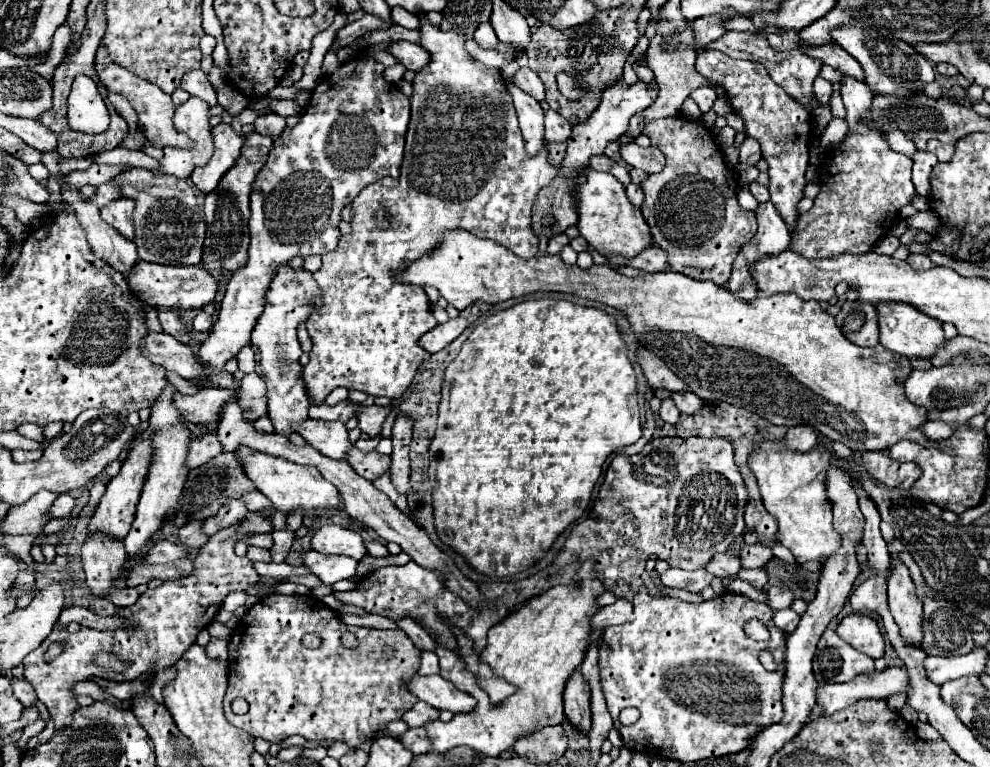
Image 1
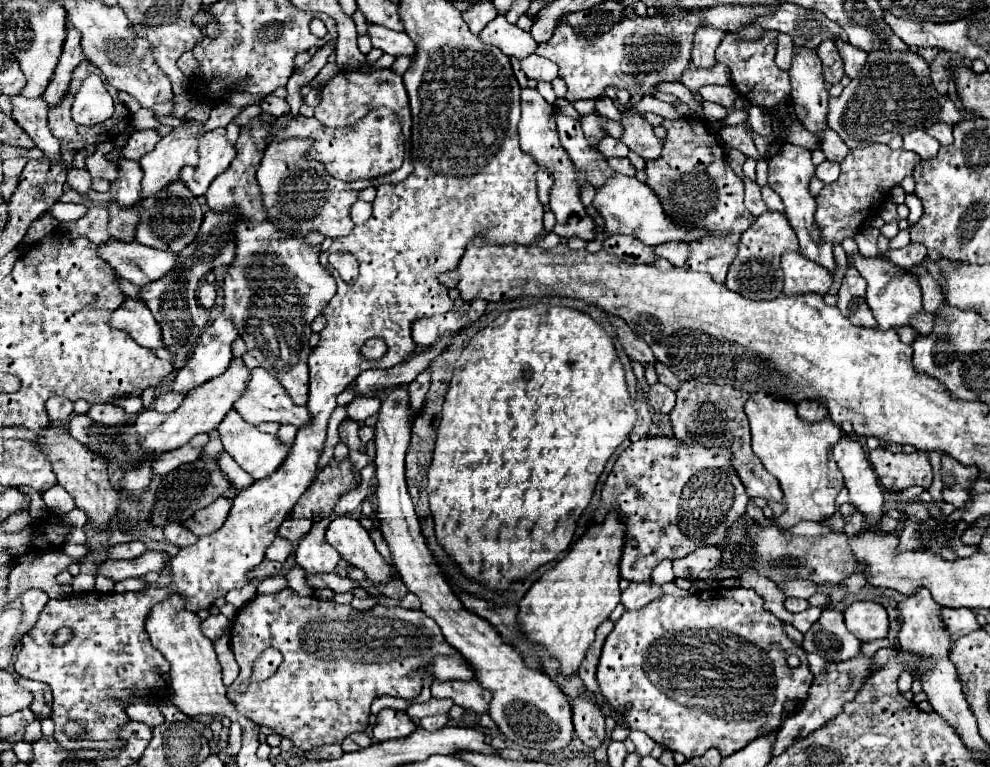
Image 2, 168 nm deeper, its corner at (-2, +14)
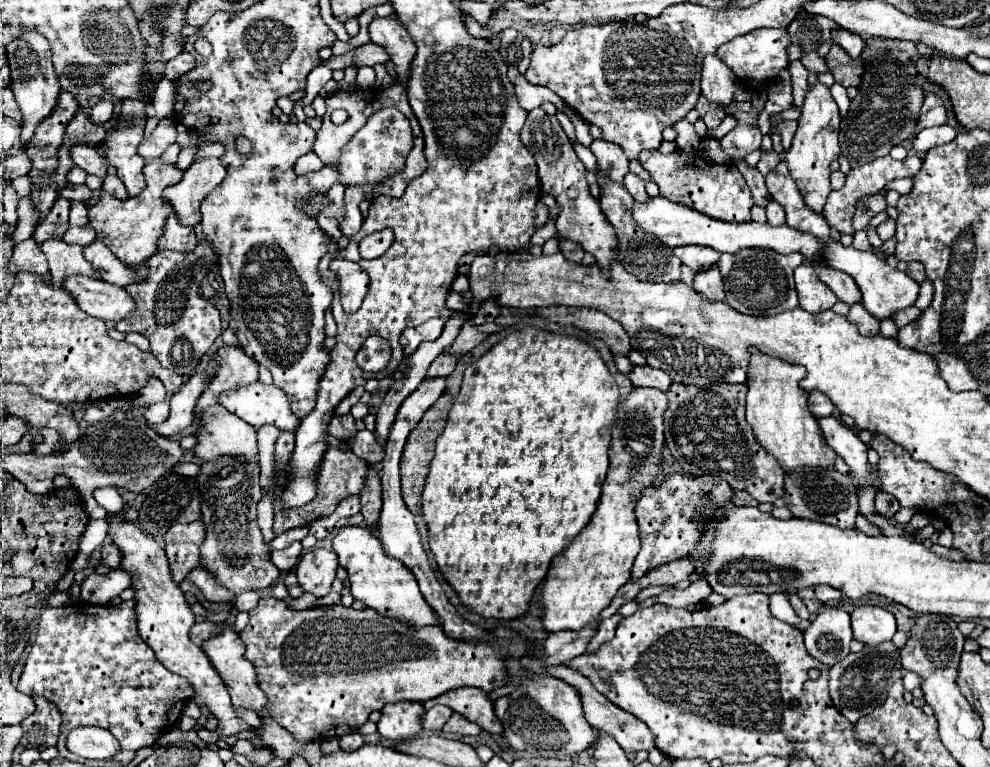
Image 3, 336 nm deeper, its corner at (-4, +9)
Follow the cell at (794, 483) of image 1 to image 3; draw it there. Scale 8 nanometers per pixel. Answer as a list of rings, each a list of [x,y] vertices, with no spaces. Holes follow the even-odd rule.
[[[749,347],[749,353],[751,353],[751,363],[749,363],[749,375],[747,375],[747,385],[749,385],[747,421],[755,429],[755,437],[761,443],[761,447],[765,447],[769,453],[773,453],[773,457],[777,457],[779,465],[785,471],[793,471],[793,469],[799,469],[803,465],[833,467],[835,451],[825,443],[825,437],[821,433],[817,419],[807,409],[807,397],[809,395],[799,387],[799,381],[805,377],[805,369],[801,369],[801,365],[791,365],[791,363],[779,361],[775,357],[769,357],[769,355],[761,353],[759,349],[753,349],[753,347]]]

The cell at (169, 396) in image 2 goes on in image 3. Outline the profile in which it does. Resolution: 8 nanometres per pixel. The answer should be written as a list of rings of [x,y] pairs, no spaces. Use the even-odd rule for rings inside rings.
[[[161,401],[155,405],[147,405],[143,409],[143,417],[147,419],[147,423],[163,423],[169,417],[169,403]]]

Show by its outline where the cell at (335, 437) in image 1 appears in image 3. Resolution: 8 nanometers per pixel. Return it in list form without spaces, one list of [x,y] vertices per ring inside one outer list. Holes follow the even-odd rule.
[[[253,383],[229,389],[219,395],[219,405],[255,429],[269,423],[283,431],[295,431],[299,425],[299,419],[291,413],[289,399],[275,385]]]

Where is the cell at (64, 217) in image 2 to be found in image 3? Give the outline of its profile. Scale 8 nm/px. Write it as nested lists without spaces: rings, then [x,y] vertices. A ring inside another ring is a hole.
[[[159,159],[149,161],[143,173],[147,179],[147,187],[143,189],[141,195],[127,201],[119,201],[105,192],[102,189],[103,178],[87,175],[85,181],[91,190],[94,190],[94,182],[101,182],[101,187],[95,187],[101,192],[99,202],[88,210],[89,225],[99,234],[99,239],[107,247],[111,247],[111,251],[129,267],[139,267],[143,261],[147,261],[151,255],[159,251],[159,237],[165,229],[165,219],[171,215],[171,209],[169,205],[163,203],[161,193],[165,187],[175,185],[183,177],[183,173],[175,165],[163,165]]]

